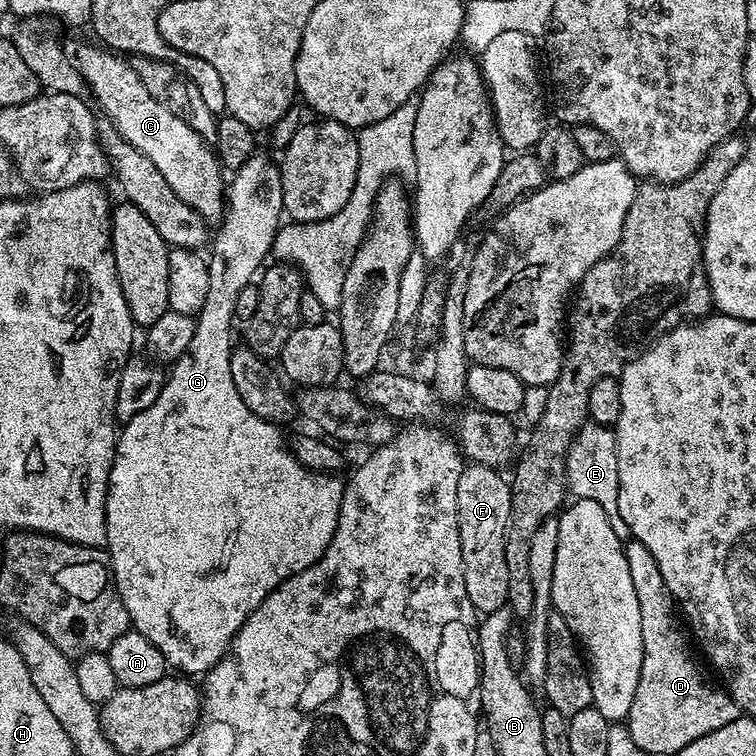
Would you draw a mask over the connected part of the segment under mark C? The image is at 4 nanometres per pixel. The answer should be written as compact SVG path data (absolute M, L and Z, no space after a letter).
M92 44L80 45L72 56L89 91L92 90L102 108L102 114L118 129L124 140L153 162L161 171L162 178L169 183L170 190L174 190L182 202L186 202L205 221L217 221L223 215L226 182L215 151L190 129L181 116L168 110L150 94L129 61L101 45Z

